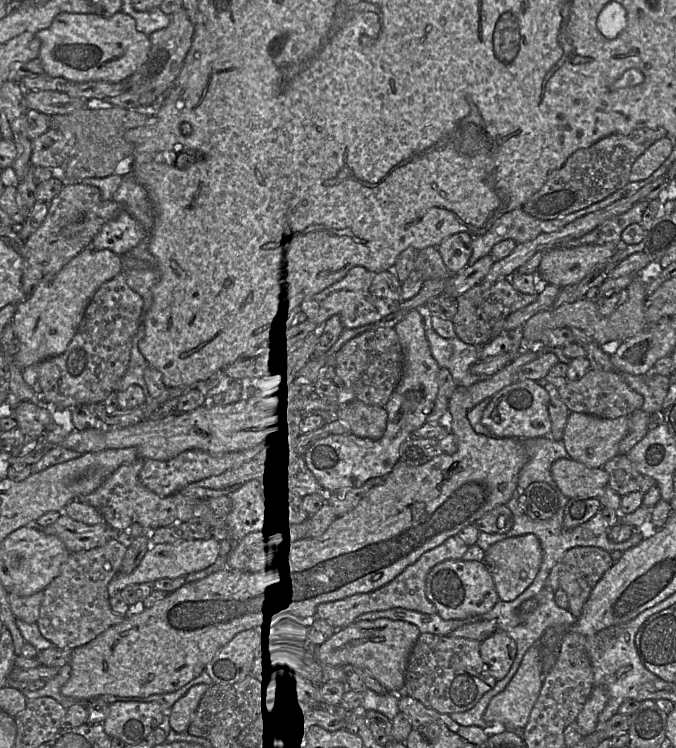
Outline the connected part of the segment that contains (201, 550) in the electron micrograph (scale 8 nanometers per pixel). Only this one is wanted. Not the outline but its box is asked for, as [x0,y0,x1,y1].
[108,537,220,596]

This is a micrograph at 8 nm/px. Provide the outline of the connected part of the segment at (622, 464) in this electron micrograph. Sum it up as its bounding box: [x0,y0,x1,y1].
[603,454,644,496]

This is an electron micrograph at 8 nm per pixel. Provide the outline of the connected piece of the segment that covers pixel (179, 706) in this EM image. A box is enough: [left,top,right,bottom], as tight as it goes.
[169,683,209,732]

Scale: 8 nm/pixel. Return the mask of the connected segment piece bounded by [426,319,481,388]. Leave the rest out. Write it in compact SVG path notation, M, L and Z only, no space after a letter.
M427 319L426 337L431 353L440 368L450 371L457 386L470 388L479 377L470 372L470 367L479 361L479 349L463 342L458 336L446 339L437 334L429 325Z

